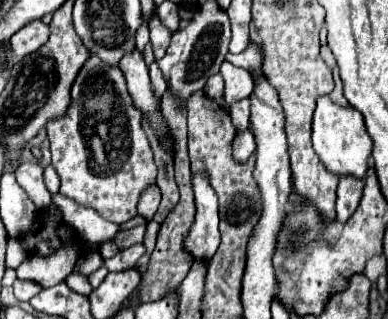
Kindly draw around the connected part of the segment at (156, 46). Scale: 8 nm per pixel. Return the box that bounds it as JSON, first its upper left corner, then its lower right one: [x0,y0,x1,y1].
[149,16,171,58]

